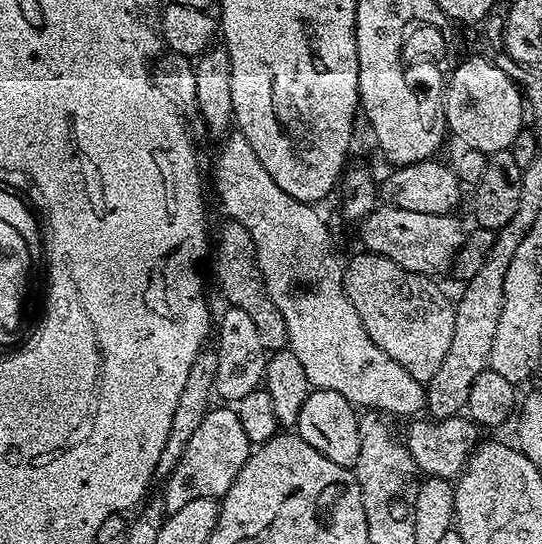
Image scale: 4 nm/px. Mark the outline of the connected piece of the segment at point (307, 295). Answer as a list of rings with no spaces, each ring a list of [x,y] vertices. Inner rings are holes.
[[[240,133],[230,134],[222,143],[225,144],[213,163],[213,183],[217,186],[217,195],[229,214],[226,216],[241,223],[243,229],[251,233],[255,257],[267,285],[267,293],[271,301],[275,301],[275,309],[283,313],[283,325],[287,325],[288,350],[293,351],[295,357],[299,357],[299,362],[307,372],[310,388],[331,389],[331,393],[347,397],[347,401],[351,401],[358,409],[376,409],[389,417],[413,417],[424,412],[426,384],[413,379],[411,373],[403,369],[403,365],[391,361],[391,357],[387,357],[387,353],[383,353],[383,349],[379,349],[379,345],[371,341],[367,329],[363,329],[363,321],[359,321],[359,313],[355,313],[355,305],[351,305],[346,297],[343,289],[343,267],[340,262],[337,264],[338,256],[329,236],[330,224],[325,223],[324,217],[317,212],[318,208],[311,203],[295,201],[295,197],[283,193],[283,189],[279,189],[279,185],[271,181],[271,173],[263,169],[263,161],[255,157],[255,149],[247,145]]]

